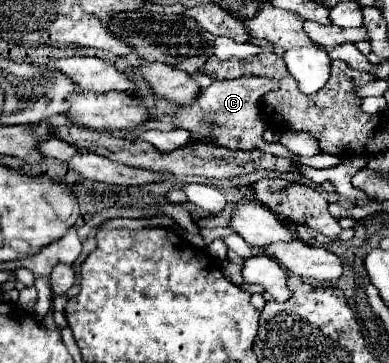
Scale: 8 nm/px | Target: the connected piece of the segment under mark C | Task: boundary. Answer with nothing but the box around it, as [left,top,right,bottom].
[174,77,341,169]

